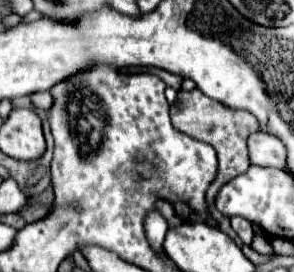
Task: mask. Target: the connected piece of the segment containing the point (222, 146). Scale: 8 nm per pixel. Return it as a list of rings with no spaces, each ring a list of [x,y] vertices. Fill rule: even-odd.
[[[179,91],[177,101],[171,105],[171,123],[177,131],[181,131],[181,133],[185,133],[185,135],[189,135],[197,141],[205,141],[205,143],[215,147],[217,159],[221,161],[221,175],[217,175],[215,181],[207,189],[207,203],[213,205],[215,203],[215,193],[227,181],[231,181],[231,177],[237,177],[237,175],[241,175],[249,169],[251,163],[249,163],[249,157],[247,157],[249,155],[247,137],[251,135],[251,131],[259,131],[257,119],[247,111],[229,109],[229,107],[209,99],[201,91]]]

